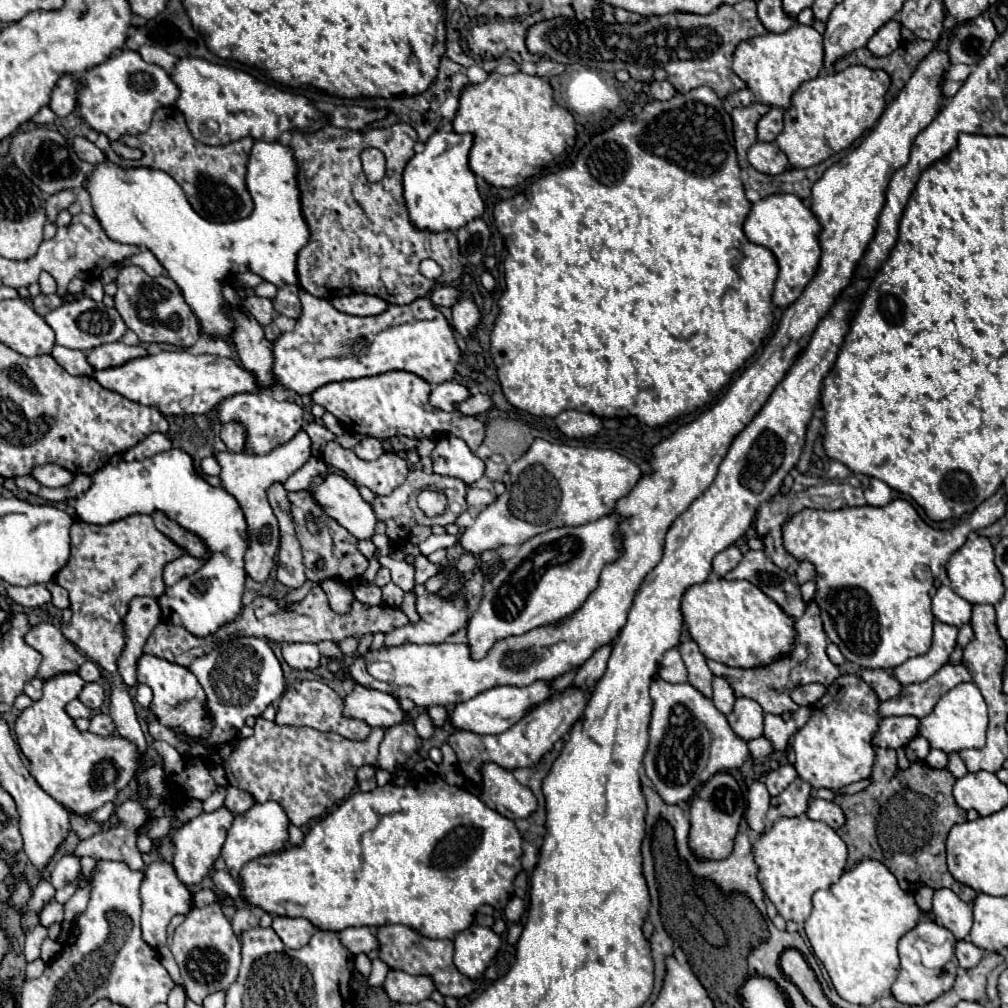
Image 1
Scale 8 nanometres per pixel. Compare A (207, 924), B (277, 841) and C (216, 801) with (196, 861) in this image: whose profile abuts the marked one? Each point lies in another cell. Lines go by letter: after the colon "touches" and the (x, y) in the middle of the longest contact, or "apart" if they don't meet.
A: apart
B: touches (225, 838)
C: touches (213, 810)

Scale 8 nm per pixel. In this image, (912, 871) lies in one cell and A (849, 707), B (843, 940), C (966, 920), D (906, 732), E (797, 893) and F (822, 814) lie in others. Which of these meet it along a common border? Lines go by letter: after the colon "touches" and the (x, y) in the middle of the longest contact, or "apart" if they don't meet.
A: touches (873, 762)
B: touches (886, 868)
C: touches (955, 893)
D: touches (886, 748)
E: touches (847, 849)
F: touches (843, 813)

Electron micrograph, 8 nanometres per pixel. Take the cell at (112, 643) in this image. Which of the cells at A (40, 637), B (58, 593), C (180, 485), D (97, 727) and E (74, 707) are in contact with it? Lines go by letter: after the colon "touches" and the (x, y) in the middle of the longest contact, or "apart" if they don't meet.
A: touches (72, 642)
B: touches (66, 591)
C: touches (114, 521)
D: touches (112, 722)
E: apart

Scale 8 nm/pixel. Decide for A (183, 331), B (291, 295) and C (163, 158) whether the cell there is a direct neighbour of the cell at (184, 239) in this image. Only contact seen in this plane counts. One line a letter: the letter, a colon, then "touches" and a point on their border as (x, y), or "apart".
A: touches (186, 302)
B: touches (287, 284)
C: touches (186, 195)

